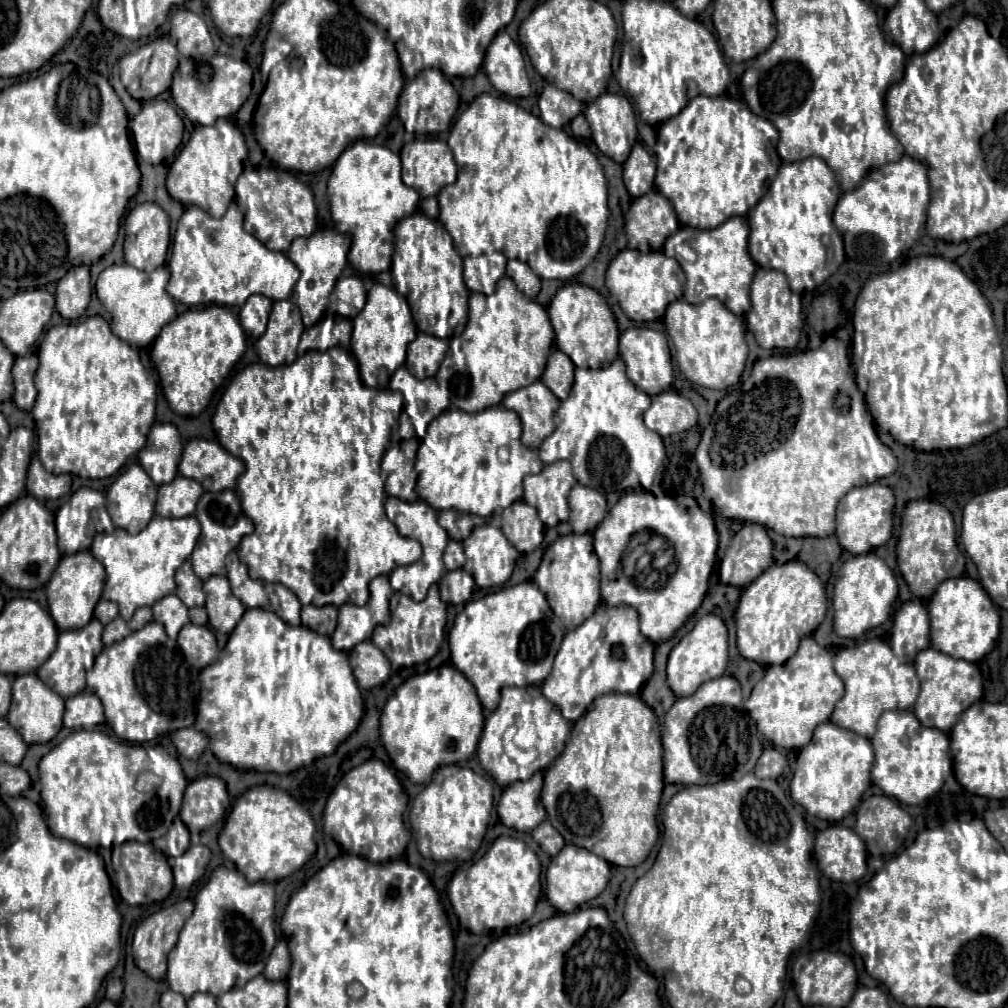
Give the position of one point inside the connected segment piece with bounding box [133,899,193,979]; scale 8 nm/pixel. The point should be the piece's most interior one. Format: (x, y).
(154, 938)

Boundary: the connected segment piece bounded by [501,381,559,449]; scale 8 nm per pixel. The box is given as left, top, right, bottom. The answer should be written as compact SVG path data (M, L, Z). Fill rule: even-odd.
M535 381L529 387L521 387L505 395L501 405L521 417L521 443L525 447L537 449L541 441L549 437L555 429L555 413L559 407L559 399L541 381Z

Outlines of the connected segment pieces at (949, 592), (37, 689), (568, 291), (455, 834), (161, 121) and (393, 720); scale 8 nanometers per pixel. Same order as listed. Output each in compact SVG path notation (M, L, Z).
M971 577L943 581L931 597L929 619L931 647L937 647L955 659L979 661L995 647L999 637L999 609L985 589Z
M35 673L15 677L15 681L13 681L13 701L11 701L7 721L25 739L27 745L51 741L61 729L61 719L63 719L63 699L61 699L61 695L49 691L49 687L45 687L45 683Z
M581 283L563 285L549 303L549 319L555 329L555 343L557 347L571 357L577 367L599 369L609 365L617 355L617 341L619 329L615 317L607 305L607 301L591 287Z
M443 765L435 771L433 781L415 797L409 823L419 851L435 861L467 861L479 849L493 810L493 787L473 769L460 765Z
M161 99L145 101L141 111L131 119L129 127L133 133L135 151L139 159L143 159L145 163L153 163L153 165L175 159L175 151L183 141L183 121L171 103L161 101Z
M441 665L411 677L389 697L381 713L381 743L409 781L427 785L441 763L467 761L475 753L483 721L475 687L455 667Z

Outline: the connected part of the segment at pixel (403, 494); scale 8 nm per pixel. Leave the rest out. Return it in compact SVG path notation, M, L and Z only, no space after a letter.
M407 439L393 445L385 457L381 475L385 479L385 491L387 495L405 499L405 501L417 501L417 471L415 471L415 455L419 449L419 439Z

